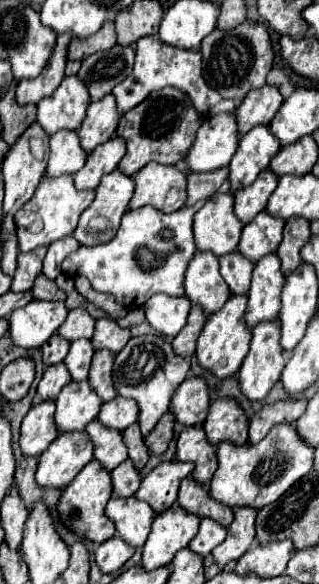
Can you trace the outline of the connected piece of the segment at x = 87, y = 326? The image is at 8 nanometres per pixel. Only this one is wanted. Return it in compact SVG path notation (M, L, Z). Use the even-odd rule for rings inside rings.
M75 309L69 311L65 323L59 327L59 335L63 339L67 339L69 343L77 341L77 339L91 339L93 337L93 317L85 311L85 309Z

